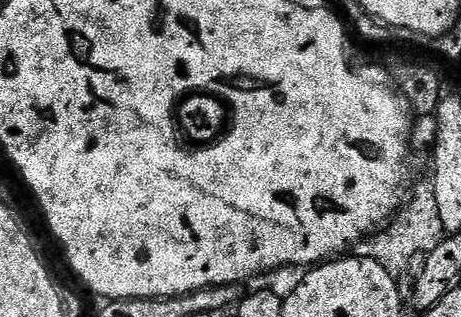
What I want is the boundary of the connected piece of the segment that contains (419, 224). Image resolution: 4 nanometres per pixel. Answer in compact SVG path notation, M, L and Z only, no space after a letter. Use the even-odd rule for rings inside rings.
M429 183L412 192L406 205L392 218L392 221L381 230L363 238L353 247L354 254L361 258L371 258L381 263L385 271L393 278L402 278L402 274L416 259L422 258L435 249L445 238L441 215L438 212L437 197Z

